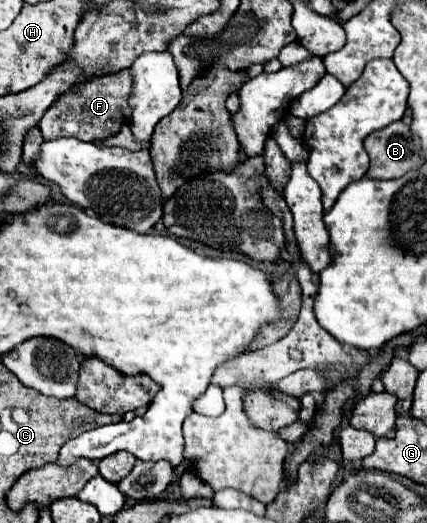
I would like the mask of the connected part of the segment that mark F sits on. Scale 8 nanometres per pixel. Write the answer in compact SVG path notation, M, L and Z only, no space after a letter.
M122 69L112 75L102 75L86 81L84 85L78 85L72 93L66 93L60 101L56 99L54 105L44 113L40 121L40 131L46 141L58 139L58 137L76 137L82 141L100 141L104 137L110 137L118 133L122 123L130 121L130 107L128 107L128 95L130 95L132 77L128 69Z

